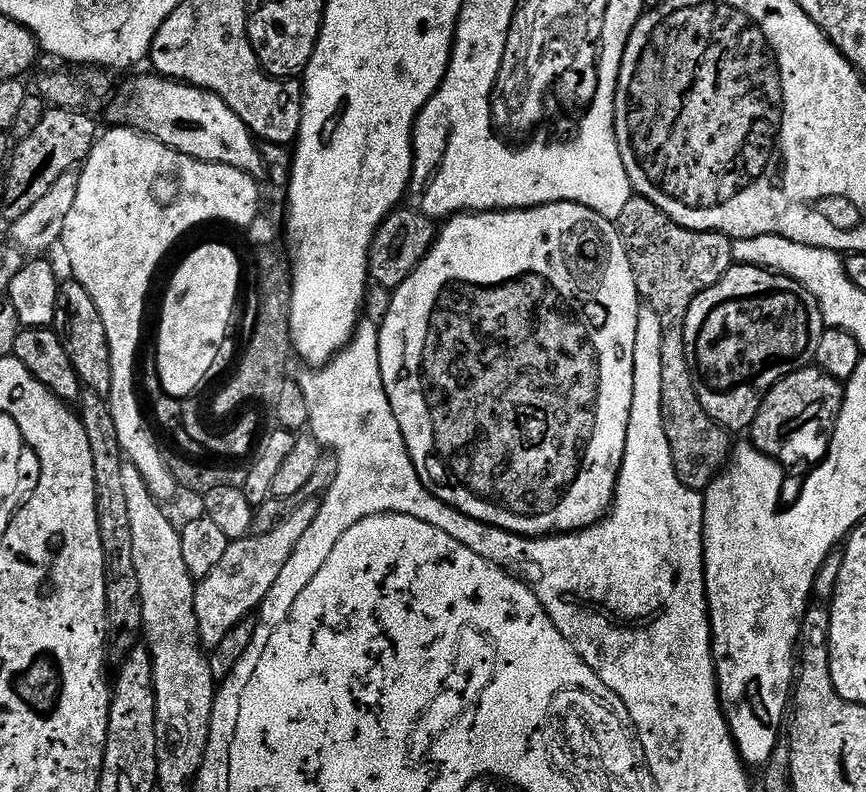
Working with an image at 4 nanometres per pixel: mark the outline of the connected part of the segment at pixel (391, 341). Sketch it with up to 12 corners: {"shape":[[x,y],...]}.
{"shape":[[581,204],[456,214],[391,293],[426,490],[616,494],[641,289]]}

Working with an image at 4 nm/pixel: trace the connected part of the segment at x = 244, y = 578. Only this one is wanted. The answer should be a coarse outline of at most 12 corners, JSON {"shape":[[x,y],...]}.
{"shape":[[318,504],[245,535],[196,584],[201,645],[220,644],[289,567]]}

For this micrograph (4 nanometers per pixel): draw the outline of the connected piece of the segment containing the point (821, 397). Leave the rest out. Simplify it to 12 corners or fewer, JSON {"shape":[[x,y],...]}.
{"shape":[[801,366],[764,395],[750,443],[785,469],[828,454],[844,384]]}

